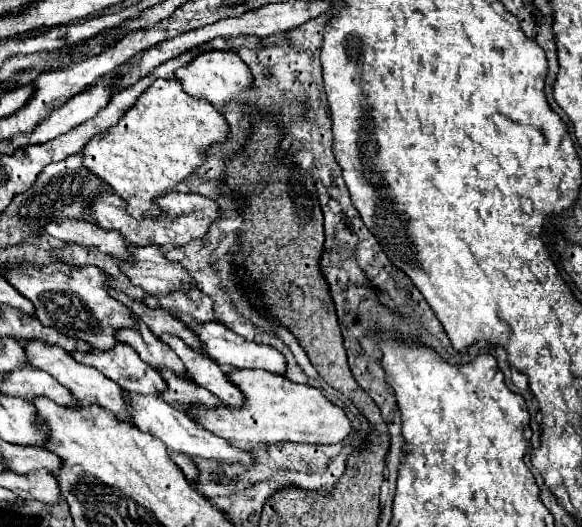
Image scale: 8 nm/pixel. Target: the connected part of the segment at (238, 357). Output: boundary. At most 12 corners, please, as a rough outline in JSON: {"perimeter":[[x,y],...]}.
{"perimeter":[[176,315],[220,365],[286,373],[286,357],[222,323]]}

